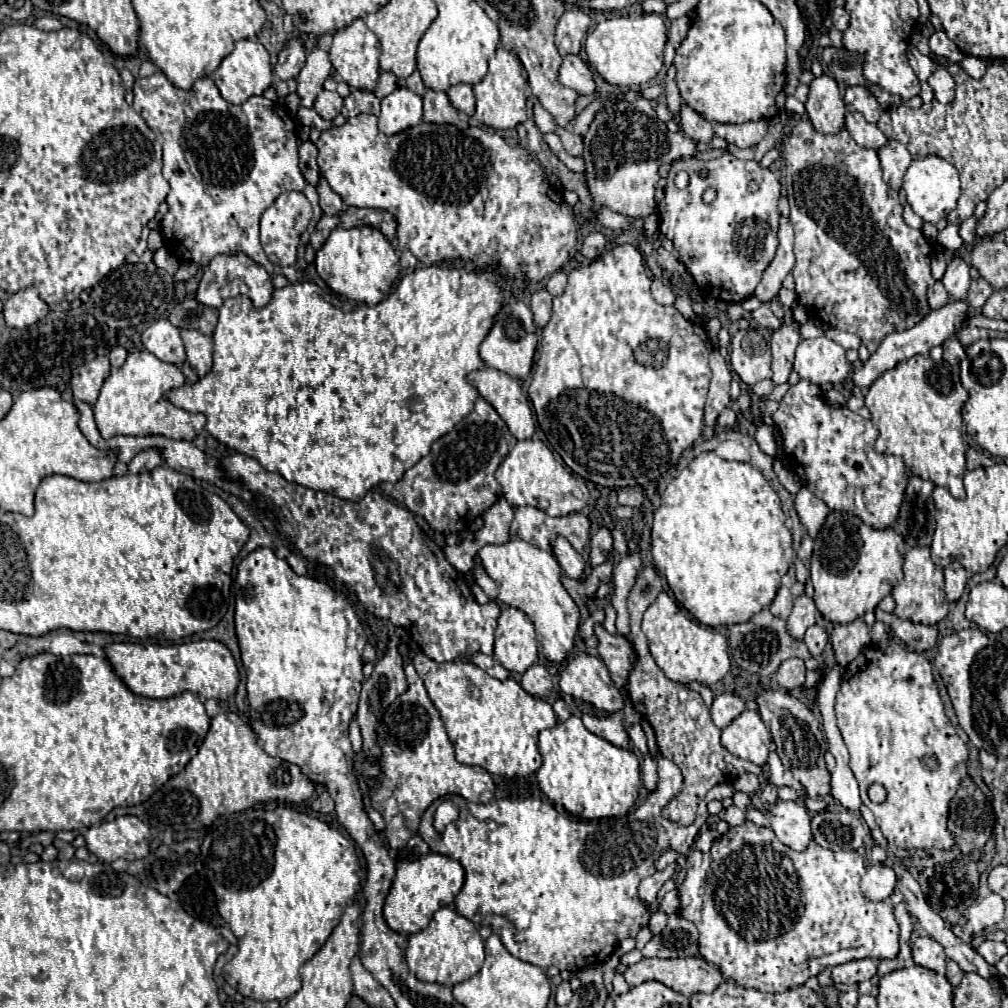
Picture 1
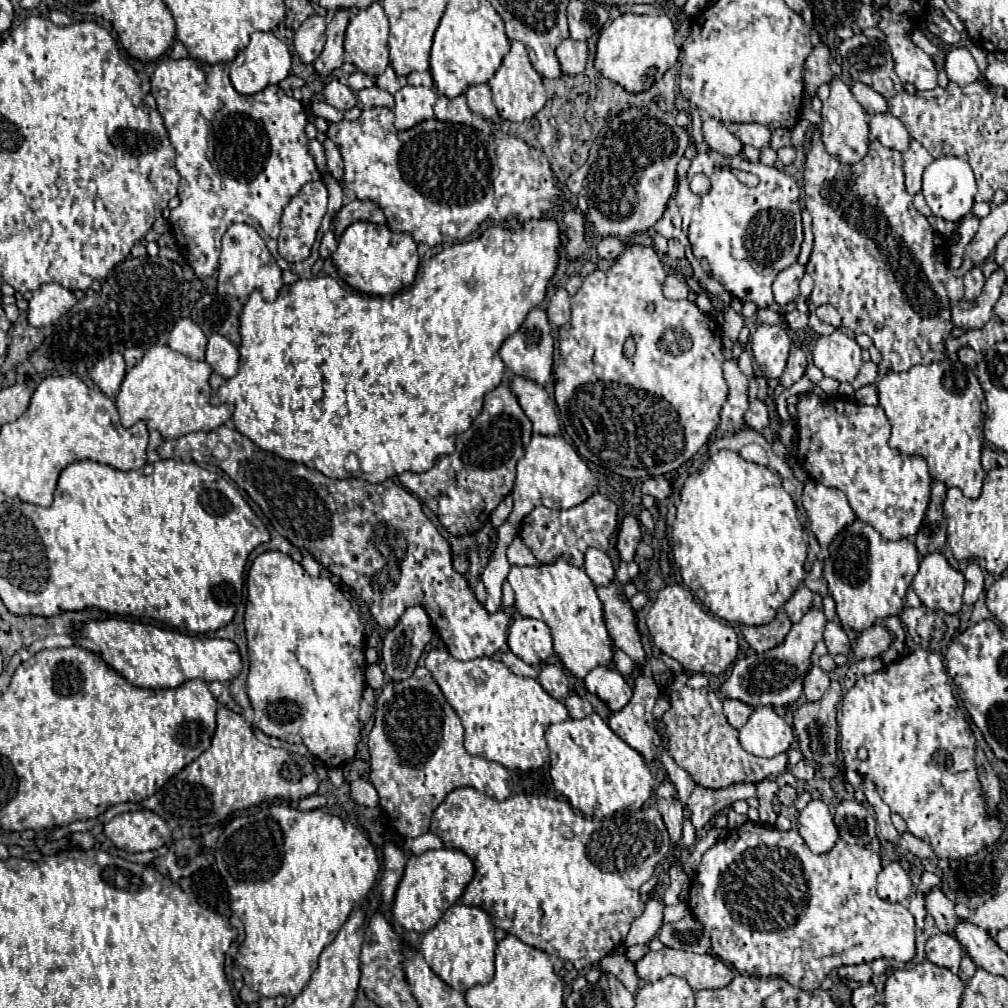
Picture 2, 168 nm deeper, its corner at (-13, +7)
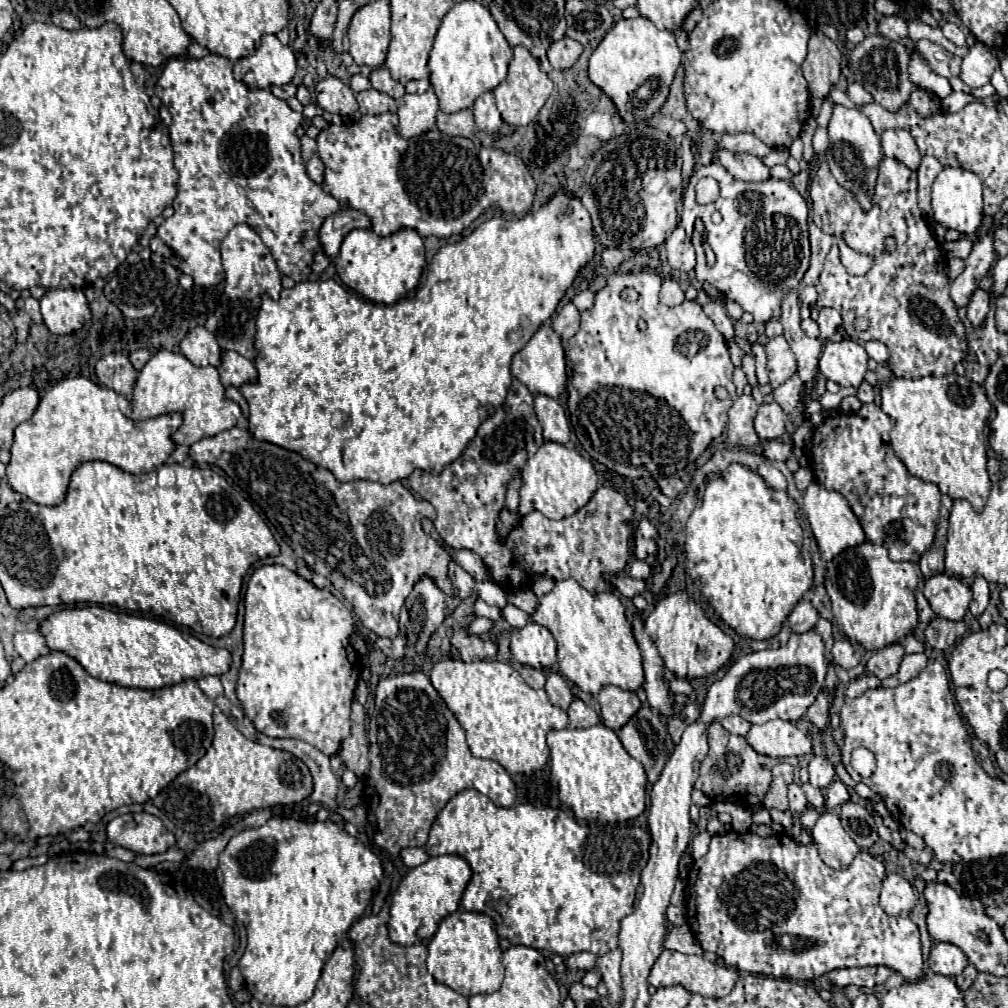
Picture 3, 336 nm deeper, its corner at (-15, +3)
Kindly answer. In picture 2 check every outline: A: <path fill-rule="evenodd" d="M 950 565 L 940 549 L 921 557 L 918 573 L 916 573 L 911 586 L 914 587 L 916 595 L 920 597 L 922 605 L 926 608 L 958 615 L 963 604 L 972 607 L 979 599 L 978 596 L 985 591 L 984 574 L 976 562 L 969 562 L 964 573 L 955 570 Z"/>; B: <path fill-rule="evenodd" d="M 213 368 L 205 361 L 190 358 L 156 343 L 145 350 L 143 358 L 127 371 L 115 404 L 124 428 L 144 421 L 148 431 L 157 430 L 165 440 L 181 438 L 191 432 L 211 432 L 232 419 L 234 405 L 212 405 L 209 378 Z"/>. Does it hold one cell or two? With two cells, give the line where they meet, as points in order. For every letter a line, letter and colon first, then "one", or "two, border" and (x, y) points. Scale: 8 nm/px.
A: two, border (963, 573), (964, 589), (962, 601), (964, 603)
B: one

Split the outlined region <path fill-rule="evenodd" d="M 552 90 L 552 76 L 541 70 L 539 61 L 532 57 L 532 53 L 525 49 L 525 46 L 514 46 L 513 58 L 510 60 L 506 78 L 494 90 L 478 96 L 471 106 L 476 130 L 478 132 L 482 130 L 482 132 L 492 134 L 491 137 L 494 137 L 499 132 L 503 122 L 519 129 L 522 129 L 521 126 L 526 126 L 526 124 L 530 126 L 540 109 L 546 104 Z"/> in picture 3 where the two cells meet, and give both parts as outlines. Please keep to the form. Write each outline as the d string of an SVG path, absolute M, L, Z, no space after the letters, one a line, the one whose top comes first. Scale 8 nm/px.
M525 46L513 47L513 58L511 58L506 78L498 84L494 90L495 103L502 121L522 129L521 126L532 124L540 109L546 104L548 97L553 90L552 76L544 73L532 53L525 49Z
M491 91L482 93L474 101L471 110L473 111L476 130L492 134L491 137L496 136L499 128L503 125L503 121L495 103L494 93Z

